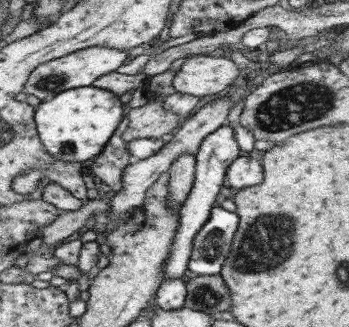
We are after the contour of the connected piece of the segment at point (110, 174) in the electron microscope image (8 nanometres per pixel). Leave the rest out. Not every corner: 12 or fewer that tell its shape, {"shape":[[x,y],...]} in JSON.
{"shape":[[124,116],[104,152],[90,163],[104,188],[120,192],[124,170],[137,161],[122,133]]}

